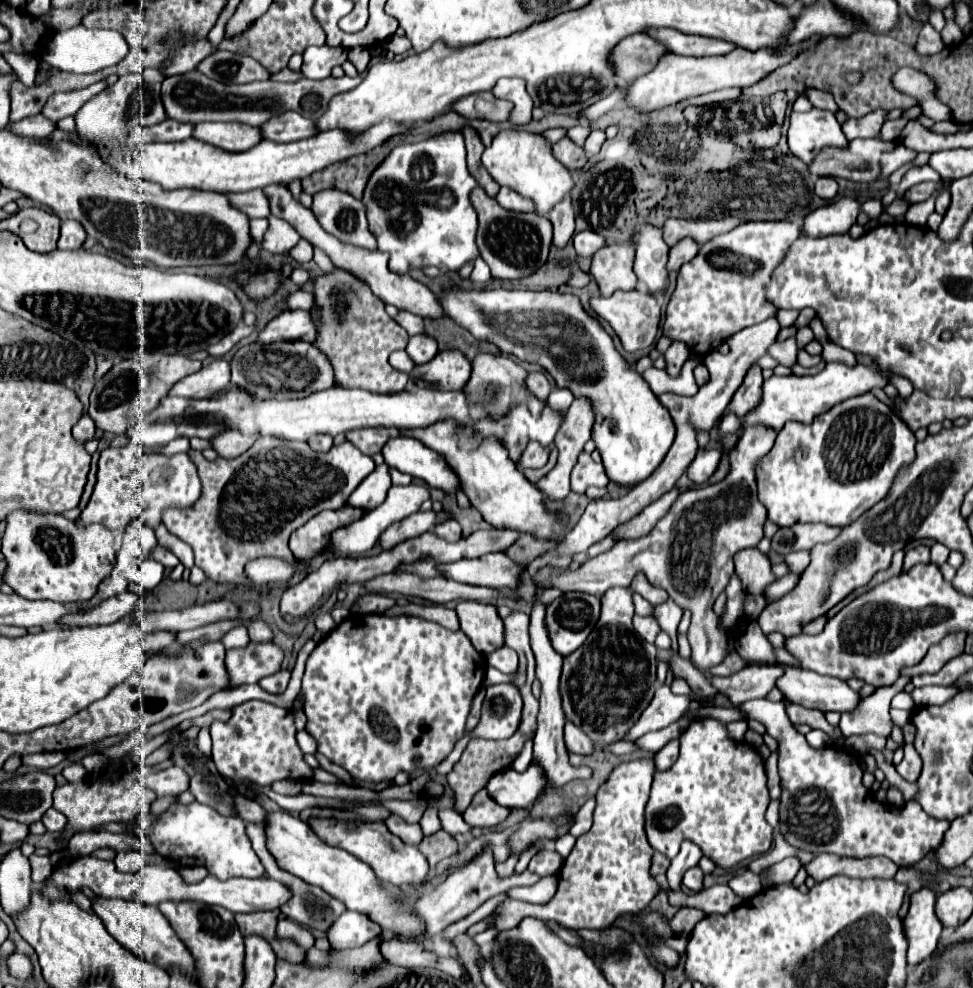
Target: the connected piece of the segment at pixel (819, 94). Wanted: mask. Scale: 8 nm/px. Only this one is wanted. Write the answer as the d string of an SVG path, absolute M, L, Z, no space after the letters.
M806 88L806 90L804 90L804 96L806 96L816 108L826 108L826 110L832 110L832 112L838 110L832 94L828 94L828 92L822 92L822 90L818 90L818 88Z

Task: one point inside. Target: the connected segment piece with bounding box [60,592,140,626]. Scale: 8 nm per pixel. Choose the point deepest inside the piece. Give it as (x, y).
(115, 608)

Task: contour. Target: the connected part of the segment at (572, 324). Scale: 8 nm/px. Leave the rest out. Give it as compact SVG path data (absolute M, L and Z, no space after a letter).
M448 290L442 304L446 316L470 330L474 338L494 342L518 360L544 366L560 388L592 398L596 408L592 438L612 482L634 488L660 466L674 442L676 424L648 382L618 354L598 320L584 312L578 296L550 290Z

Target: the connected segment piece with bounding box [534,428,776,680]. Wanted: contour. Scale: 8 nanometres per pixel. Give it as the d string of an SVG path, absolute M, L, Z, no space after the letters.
M746 428L742 432L742 436L738 438L736 446L730 450L730 470L728 470L724 480L720 480L712 486L690 488L690 490L682 492L680 498L670 508L670 512L644 538L618 542L608 552L592 558L590 562L584 562L576 570L572 570L572 568L560 570L560 568L554 568L554 566L540 568L534 576L534 586L556 588L560 592L580 590L580 592L588 592L588 594L594 594L594 596L600 598L608 588L630 586L632 576L636 576L636 572L644 572L644 576L648 576L648 582L652 586L664 588L670 594L670 598L674 598L676 604L680 604L680 608L692 610L692 622L690 622L690 630L688 630L688 640L690 640L690 646L692 646L692 664L708 680L714 678L710 668L718 666L724 660L724 656L728 654L728 648L730 648L730 638L726 638L726 634L720 632L718 616L714 614L712 604L714 604L716 596L728 584L728 578L734 570L734 554L744 550L744 548L756 548L758 542L764 538L764 522L768 518L768 512L760 504L760 498L758 498L758 492L756 492L756 466L770 452L774 438L776 438L776 432L770 430L770 428Z

